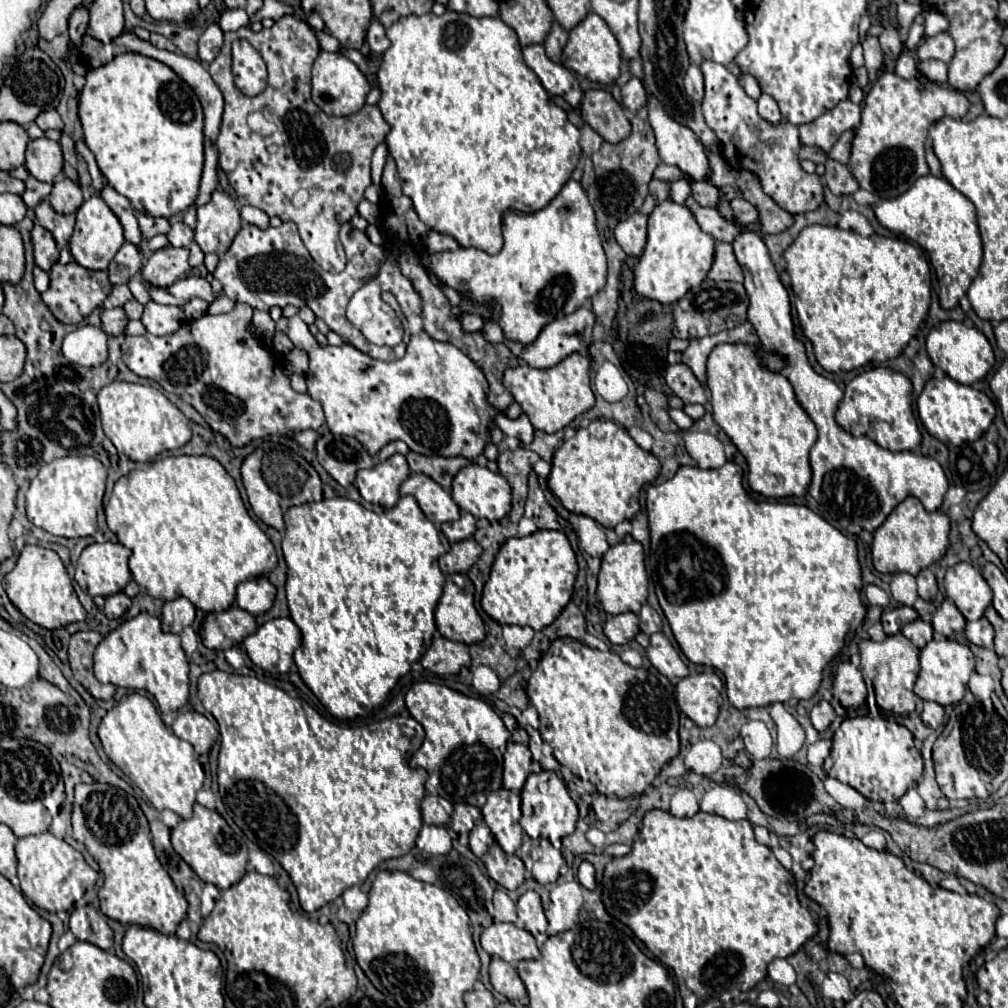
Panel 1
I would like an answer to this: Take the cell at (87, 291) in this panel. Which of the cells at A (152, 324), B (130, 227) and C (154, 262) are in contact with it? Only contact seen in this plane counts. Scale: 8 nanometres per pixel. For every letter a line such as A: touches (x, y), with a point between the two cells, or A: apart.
A: apart
B: apart
C: apart

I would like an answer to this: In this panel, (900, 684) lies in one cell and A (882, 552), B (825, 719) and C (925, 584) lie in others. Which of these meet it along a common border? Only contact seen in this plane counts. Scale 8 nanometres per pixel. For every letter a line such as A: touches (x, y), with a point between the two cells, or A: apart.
A: apart
B: apart
C: apart

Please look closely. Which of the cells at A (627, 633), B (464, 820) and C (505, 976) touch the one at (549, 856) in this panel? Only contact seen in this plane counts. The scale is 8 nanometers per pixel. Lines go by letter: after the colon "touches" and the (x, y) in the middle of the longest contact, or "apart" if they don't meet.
A: apart
B: apart
C: apart

